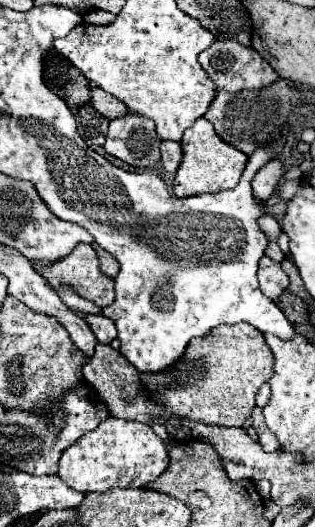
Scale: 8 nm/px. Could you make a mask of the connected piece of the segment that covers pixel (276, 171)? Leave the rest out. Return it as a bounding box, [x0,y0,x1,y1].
[253,159,285,201]

